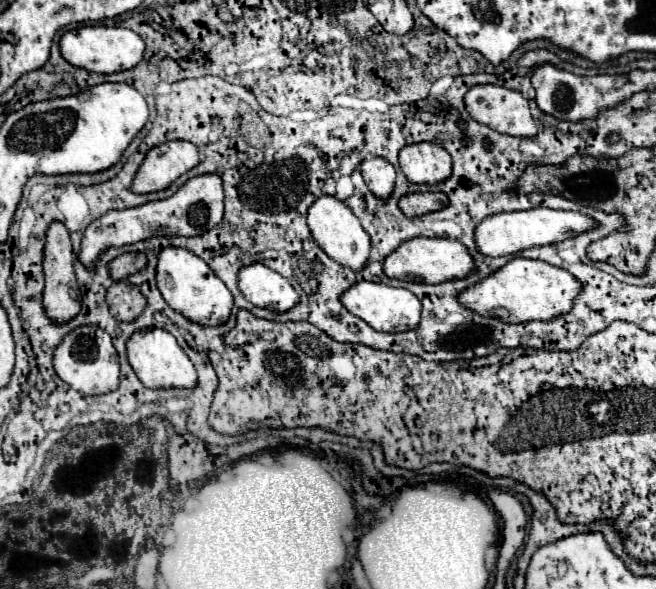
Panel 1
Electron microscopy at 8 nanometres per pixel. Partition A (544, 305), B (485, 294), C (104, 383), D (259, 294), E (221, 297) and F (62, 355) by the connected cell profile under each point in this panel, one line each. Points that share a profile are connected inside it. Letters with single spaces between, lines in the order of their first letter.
A B
C F
D
E

